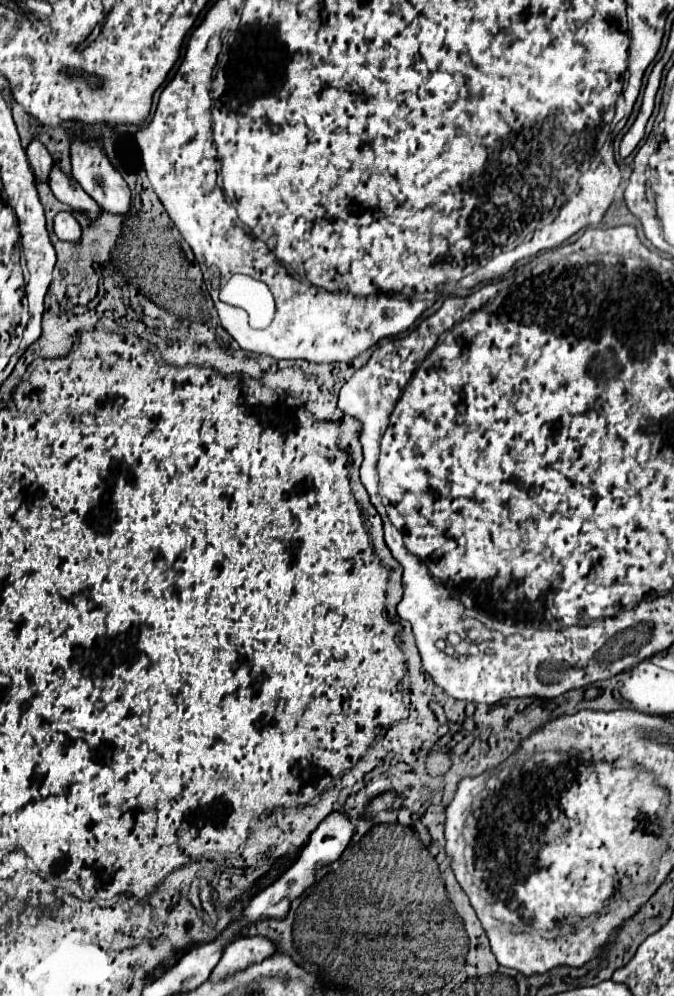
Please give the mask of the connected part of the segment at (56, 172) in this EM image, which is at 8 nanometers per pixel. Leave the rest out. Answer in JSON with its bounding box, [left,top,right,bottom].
[49,164,101,218]

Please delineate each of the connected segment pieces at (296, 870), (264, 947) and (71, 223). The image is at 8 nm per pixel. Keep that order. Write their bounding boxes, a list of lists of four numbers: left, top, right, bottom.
[[245,812,355,920],[211,936,277,980],[53,212,81,242]]

